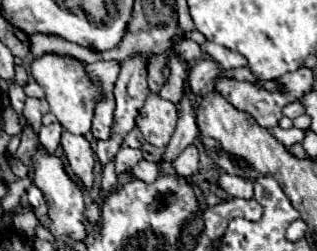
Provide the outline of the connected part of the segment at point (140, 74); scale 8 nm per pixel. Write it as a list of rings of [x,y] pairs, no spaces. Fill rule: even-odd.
[[[137,55],[121,65],[121,73],[115,83],[117,107],[113,111],[113,135],[105,141],[99,141],[99,161],[103,165],[117,155],[121,139],[125,139],[125,135],[135,127],[135,115],[147,97],[149,87],[145,75],[145,57]]]

